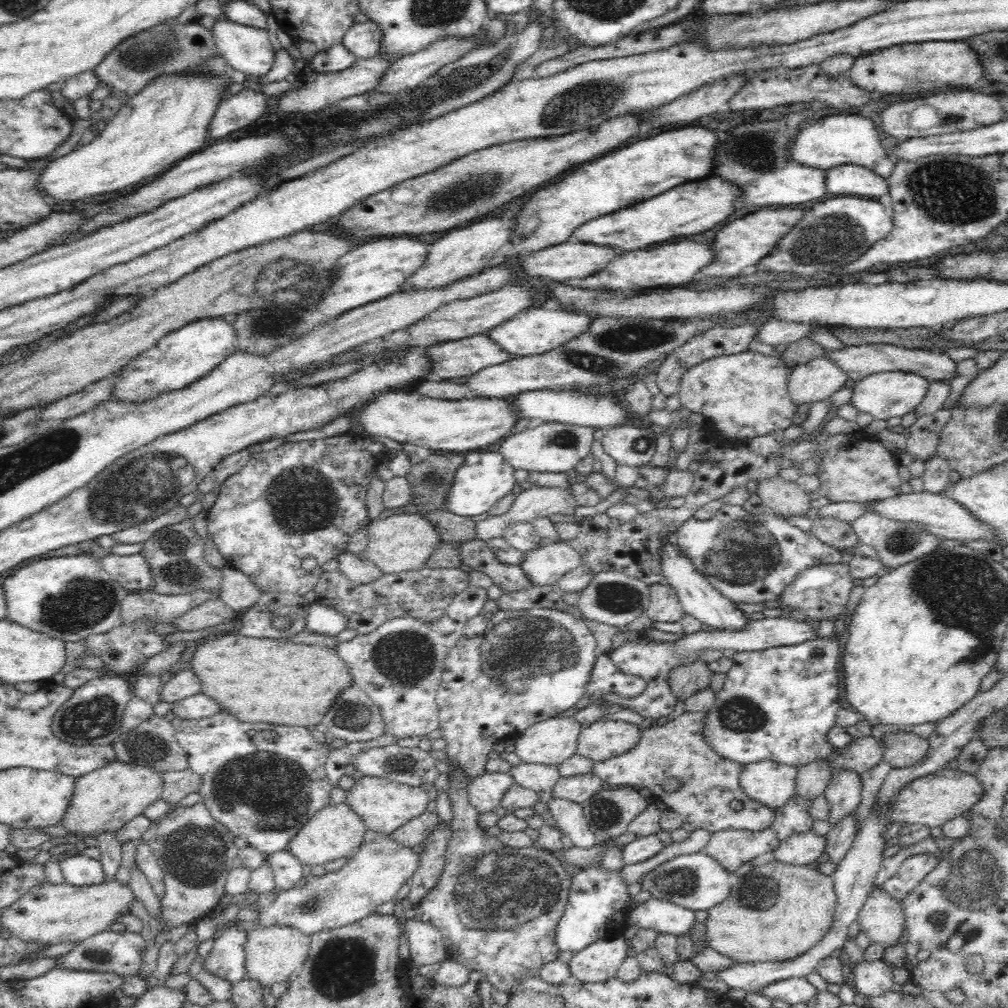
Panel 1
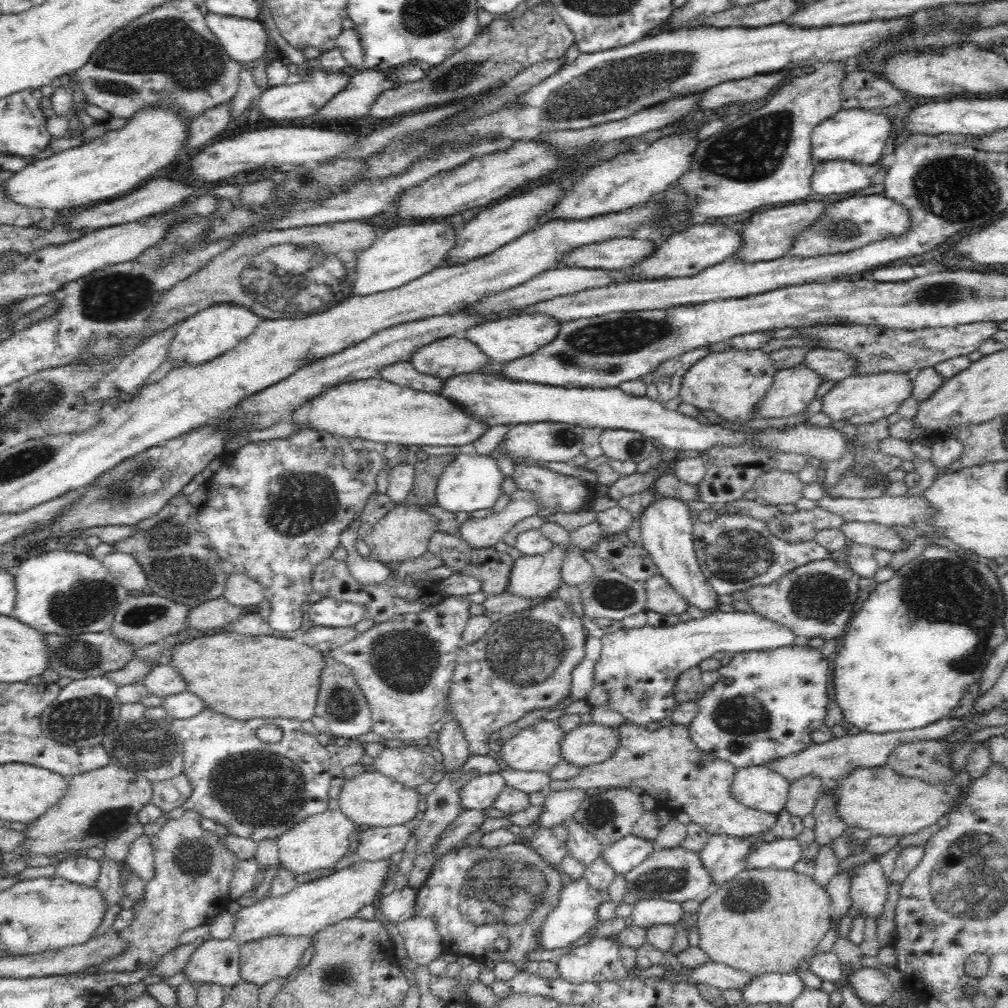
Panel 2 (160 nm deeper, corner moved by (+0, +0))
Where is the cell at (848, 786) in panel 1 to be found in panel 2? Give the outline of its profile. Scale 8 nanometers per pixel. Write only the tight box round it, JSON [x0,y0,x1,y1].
[811,793,847,847]

